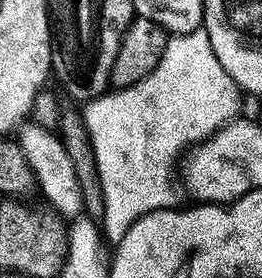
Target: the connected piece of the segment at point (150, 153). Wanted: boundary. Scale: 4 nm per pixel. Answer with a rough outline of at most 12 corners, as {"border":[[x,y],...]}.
{"border":[[207,32],[84,105],[119,243],[176,203],[181,150],[236,119]]}

